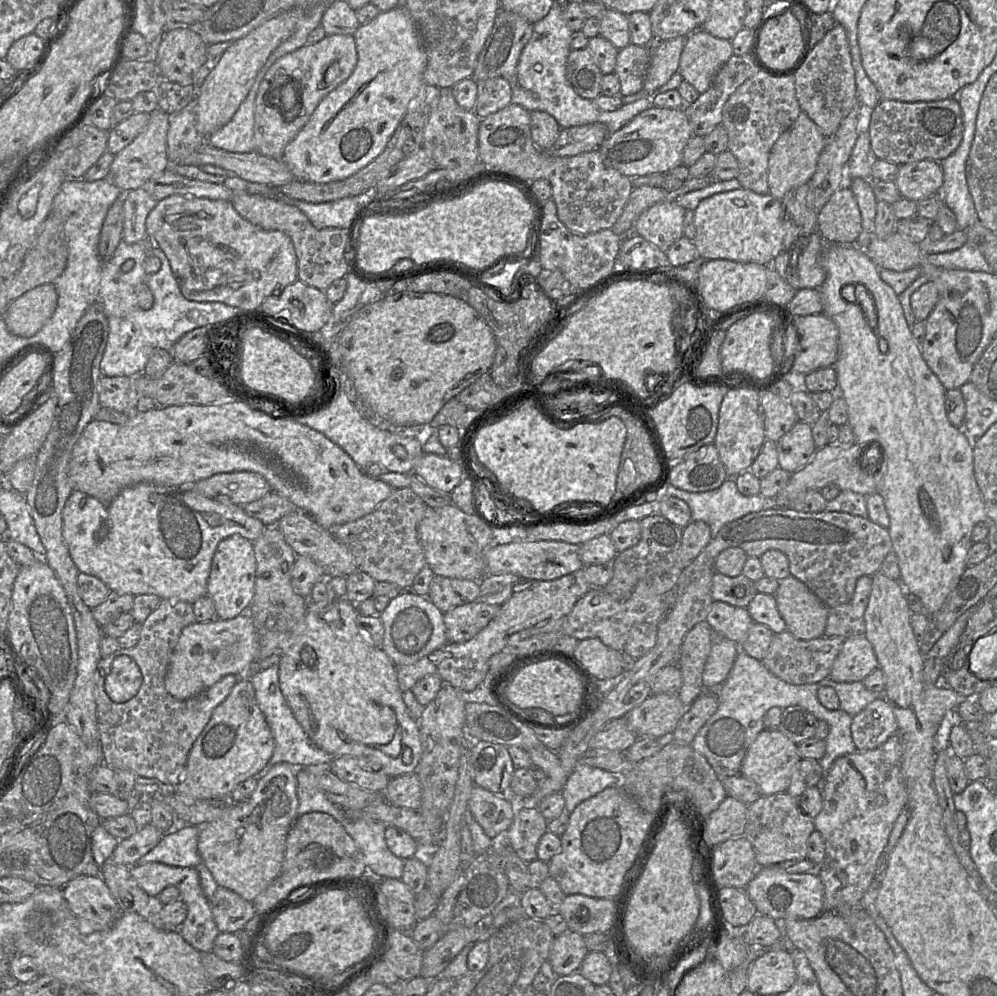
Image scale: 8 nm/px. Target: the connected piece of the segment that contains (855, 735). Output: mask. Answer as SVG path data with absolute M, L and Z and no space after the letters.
M884 696L869 703L851 722L852 740L859 751L881 746L897 731L895 714Z

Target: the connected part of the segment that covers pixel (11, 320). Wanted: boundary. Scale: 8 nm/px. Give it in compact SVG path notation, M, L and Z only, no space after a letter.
M53 283L41 284L13 300L2 319L15 335L31 337L52 317L58 304Z

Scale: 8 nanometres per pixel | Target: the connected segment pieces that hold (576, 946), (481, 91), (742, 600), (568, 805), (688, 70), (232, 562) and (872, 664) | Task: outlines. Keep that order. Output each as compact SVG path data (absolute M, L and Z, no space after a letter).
M568 930L554 938L548 961L558 976L567 976L579 972L580 965L588 952L584 936Z
M503 77L476 81L477 101L474 113L484 119L511 103L512 90L509 81Z
M716 571L713 574L711 596L714 601L747 608L756 593L758 592L754 582L743 574L735 577L728 577Z
M578 764L561 791L565 799L565 811L571 814L584 800L616 785L621 785L621 775L597 767Z
M697 29L686 38L677 72L701 94L732 55L731 40Z
M239 534L221 540L214 552L206 594L215 606L216 618L227 620L247 611L254 595L256 561L253 542Z
M865 635L845 638L829 677L836 682L862 682L878 665L874 648Z

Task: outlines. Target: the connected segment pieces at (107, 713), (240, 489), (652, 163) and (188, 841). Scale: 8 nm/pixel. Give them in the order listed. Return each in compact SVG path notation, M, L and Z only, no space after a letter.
M161 599L158 607L141 624L140 637L134 647L118 649L100 659L95 673L94 697L105 765L113 769L132 770L142 777L156 778L167 787L175 787L182 780L193 743L209 722L214 709L227 698L239 679L238 676L228 674L187 700L175 699L166 691L164 678L170 656L182 629L194 621L191 603Z
M250 471L215 474L195 482L190 488L208 498L236 505L256 501L272 491L262 475Z
M652 105L620 130L608 134L599 151L606 166L629 178L636 178L666 172L683 164L683 150L692 135L683 107L672 109Z
M176 819L159 843L142 856L136 865L159 862L169 866L195 868L202 862L198 852L200 827L181 823Z

